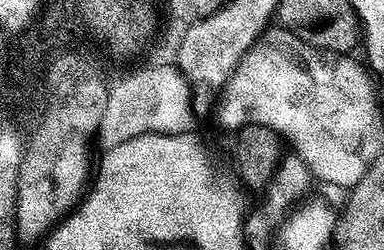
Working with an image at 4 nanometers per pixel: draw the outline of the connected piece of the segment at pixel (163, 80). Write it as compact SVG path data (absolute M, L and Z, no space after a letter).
M178 66L143 67L110 88L97 128L100 148L116 147L138 135L183 133L191 123L192 84Z

